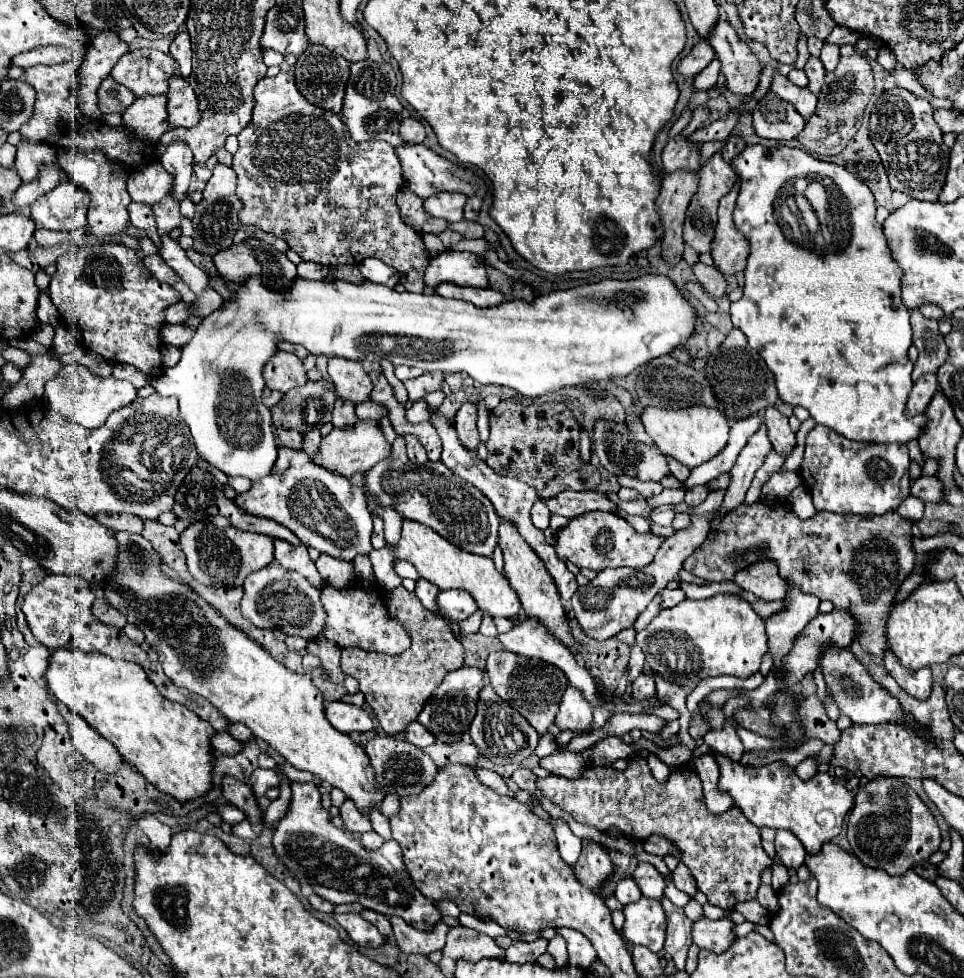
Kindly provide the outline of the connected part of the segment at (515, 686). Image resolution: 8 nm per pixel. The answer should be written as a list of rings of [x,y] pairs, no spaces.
[[[507,650],[491,654],[487,658],[485,670],[487,670],[487,678],[489,678],[489,684],[493,686],[493,690],[505,702],[515,706],[515,710],[519,710],[519,714],[523,714],[523,718],[527,718],[531,722],[531,726],[535,726],[535,730],[539,730],[539,734],[547,734],[549,726],[555,720],[557,708],[559,708],[559,698],[563,696],[563,690],[567,688],[565,674],[557,666],[547,664],[539,658],[525,658],[525,656],[507,652]]]

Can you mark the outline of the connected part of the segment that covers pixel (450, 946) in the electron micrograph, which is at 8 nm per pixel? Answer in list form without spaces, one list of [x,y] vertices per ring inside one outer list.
[[[458,925],[452,927],[447,935],[447,944],[443,948],[443,954],[457,960],[457,958],[467,958],[471,962],[483,960],[483,958],[503,958],[505,950],[497,946],[495,938],[481,934],[477,930],[465,928]]]

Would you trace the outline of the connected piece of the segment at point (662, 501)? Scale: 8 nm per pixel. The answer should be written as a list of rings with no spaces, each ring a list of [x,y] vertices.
[[[663,490],[659,496],[649,498],[649,504],[655,508],[667,506],[667,504],[679,504],[679,502],[683,502],[683,494],[685,494],[685,490]]]

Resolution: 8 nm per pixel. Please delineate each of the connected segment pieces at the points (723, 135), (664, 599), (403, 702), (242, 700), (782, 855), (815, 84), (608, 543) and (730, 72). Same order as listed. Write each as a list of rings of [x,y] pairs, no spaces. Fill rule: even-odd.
[[[730,111],[724,118],[714,121],[709,126],[701,127],[691,134],[691,142],[724,141],[730,135],[738,121],[738,113]]]
[[[665,588],[661,592],[661,608],[673,608],[675,604],[679,604],[681,600],[685,600],[685,594],[683,590],[671,590],[671,588]]]
[[[403,586],[387,592],[387,608],[389,614],[399,618],[411,634],[411,648],[399,656],[381,656],[359,648],[345,648],[341,654],[341,668],[347,676],[353,676],[361,684],[361,692],[373,708],[381,728],[395,736],[419,716],[419,710],[423,710],[425,702],[443,682],[445,674],[463,666],[463,646],[451,632],[447,620],[431,614],[431,610],[427,610],[419,598]]]
[[[117,532],[117,538],[119,538],[119,570],[115,570],[115,578],[111,578],[111,582],[105,582],[103,586],[101,586],[101,590],[99,590],[99,594],[101,596],[105,596],[107,600],[109,600],[109,604],[111,606],[115,606],[125,618],[127,618],[127,622],[133,622],[133,624],[137,624],[143,632],[145,632],[145,640],[151,644],[151,650],[155,650],[157,654],[159,654],[159,662],[161,662],[161,666],[163,666],[163,670],[165,670],[165,674],[167,674],[167,678],[169,680],[173,680],[173,684],[175,686],[181,686],[181,688],[187,688],[187,690],[191,690],[191,692],[195,692],[195,694],[199,694],[199,696],[203,696],[203,698],[207,698],[215,708],[219,708],[231,722],[241,722],[241,724],[245,724],[247,728],[251,728],[251,732],[255,734],[255,738],[261,738],[261,740],[265,740],[267,744],[271,744],[293,768],[297,768],[297,770],[305,770],[305,772],[311,772],[311,774],[315,774],[321,782],[327,782],[329,786],[335,786],[335,788],[339,788],[349,800],[353,800],[355,802],[355,806],[359,808],[359,812],[369,812],[369,810],[373,810],[373,808],[377,808],[381,802],[383,802],[383,798],[385,798],[385,794],[383,794],[383,790],[379,788],[379,784],[377,784],[377,780],[375,780],[375,770],[373,770],[373,766],[371,766],[371,760],[369,760],[369,756],[365,754],[365,750],[357,744],[357,742],[353,742],[345,732],[339,732],[337,728],[333,728],[331,726],[331,722],[327,720],[327,716],[325,716],[325,706],[323,706],[323,694],[315,688],[315,684],[311,682],[311,678],[307,676],[307,674],[295,674],[295,672],[291,672],[291,670],[287,670],[283,664],[279,664],[275,658],[271,658],[257,642],[253,642],[247,634],[243,634],[241,630],[237,630],[235,626],[231,626],[223,616],[219,616],[197,592],[193,592],[191,588],[187,588],[187,586],[183,586],[181,582],[177,582],[177,580],[173,580],[173,578],[169,578],[169,576],[165,576],[163,572],[161,572],[161,568],[159,568],[159,554],[155,554],[155,550],[151,548],[151,544],[141,536],[141,534],[131,534],[131,532]]]
[[[777,830],[775,850],[777,850],[779,860],[787,868],[799,868],[805,862],[805,856],[807,856],[803,844],[795,838],[795,834],[791,834],[787,830]]]
[[[809,56],[807,64],[805,64],[805,72],[809,78],[809,88],[813,94],[819,94],[821,86],[823,86],[823,78],[825,78],[825,68],[821,64],[821,60],[817,56]]]
[[[587,512],[573,518],[563,530],[557,532],[555,552],[561,560],[571,560],[577,568],[589,568],[595,572],[619,566],[639,568],[647,566],[653,560],[663,540],[665,536],[655,536],[653,532],[635,532],[627,520],[613,512]]]
[[[717,20],[711,30],[709,44],[715,48],[727,76],[727,88],[737,94],[753,94],[761,76],[761,62],[749,46],[737,36],[727,20]]]

